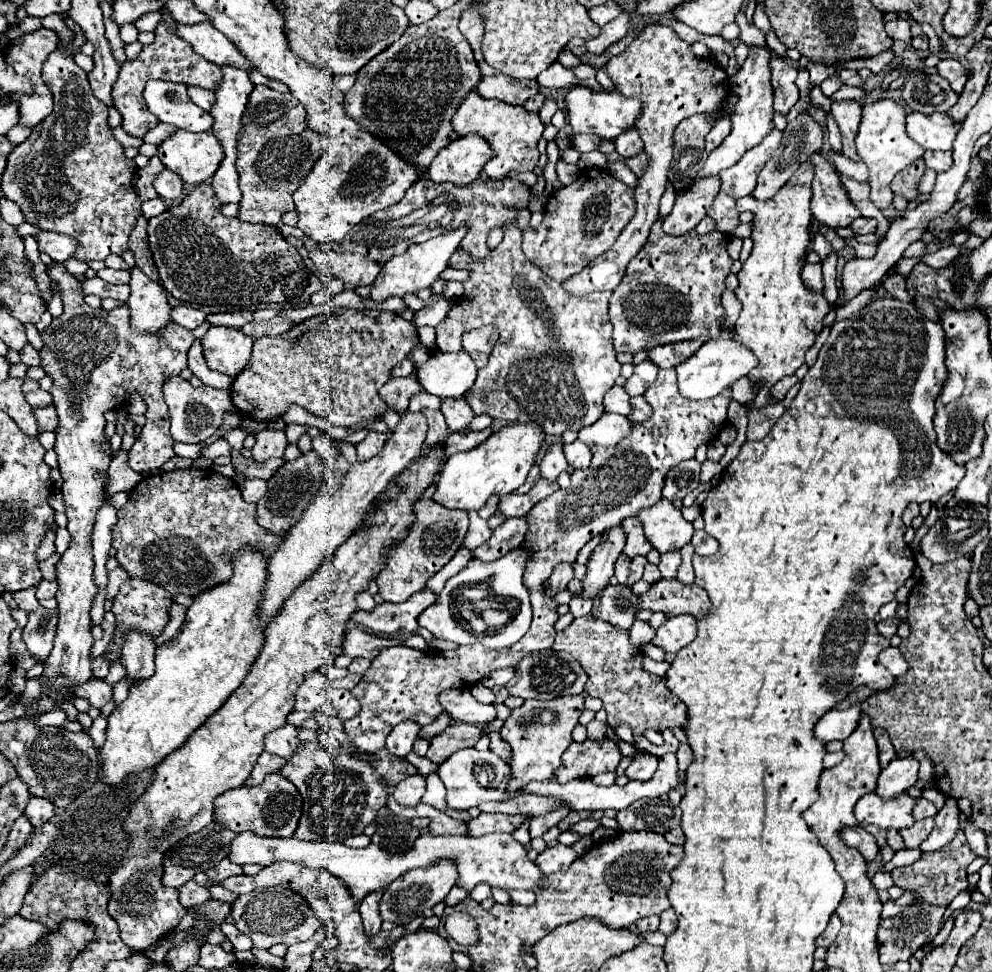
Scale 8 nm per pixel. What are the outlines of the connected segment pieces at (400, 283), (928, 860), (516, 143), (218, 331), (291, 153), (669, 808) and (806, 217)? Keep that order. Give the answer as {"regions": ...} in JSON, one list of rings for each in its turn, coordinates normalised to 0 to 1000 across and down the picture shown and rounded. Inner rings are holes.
{"regions":[[[[466,229],[464,234],[460,234],[458,238],[450,240],[450,242],[442,242],[442,244],[435,244],[423,252],[413,252],[409,260],[405,262],[399,262],[395,266],[391,266],[387,273],[385,273],[385,279],[377,291],[377,297],[375,297],[375,310],[387,310],[391,308],[393,303],[401,303],[405,306],[407,301],[417,301],[421,297],[427,297],[427,295],[433,295],[442,283],[450,277],[452,273],[452,266],[456,264],[456,260],[462,256],[464,248],[468,246],[472,238],[472,231]]],[[[966,855],[964,861],[950,873],[940,878],[929,878],[929,882],[915,892],[905,892],[899,896],[901,910],[905,910],[911,917],[919,917],[923,921],[923,929],[927,931],[942,931],[942,933],[954,933],[968,917],[976,913],[974,906],[974,892],[984,884],[984,878],[978,873],[972,855]]],[[[474,94],[466,102],[456,120],[456,133],[462,141],[468,141],[470,137],[482,137],[496,149],[500,162],[494,164],[487,174],[494,184],[506,184],[516,174],[518,176],[526,176],[528,172],[536,174],[542,168],[544,157],[540,153],[540,147],[546,141],[548,129],[542,116],[532,116],[524,108],[512,108],[508,104],[496,104],[496,102],[490,104],[480,94]]],[[[212,336],[204,349],[204,357],[212,380],[238,388],[252,371],[254,347],[236,336]]],[[[258,87],[246,116],[246,135],[242,137],[238,164],[244,197],[240,225],[278,234],[284,227],[284,221],[296,215],[294,199],[315,176],[325,157],[323,139],[310,133],[306,110],[292,96],[280,96],[272,90]]],[[[645,822],[637,826],[637,830],[625,834],[621,843],[627,855],[661,855],[669,859],[673,853],[685,851],[685,830],[677,828],[675,824],[667,824],[667,822]]],[[[810,168],[800,180],[798,184],[794,184],[794,188],[772,209],[762,209],[756,203],[748,203],[744,207],[744,217],[758,217],[760,219],[760,234],[758,234],[758,262],[754,264],[754,269],[748,273],[748,279],[744,281],[744,297],[742,303],[748,312],[748,322],[740,334],[742,345],[746,349],[746,353],[756,359],[762,367],[764,367],[764,376],[756,382],[756,390],[760,396],[766,398],[762,410],[758,417],[754,417],[756,421],[764,421],[770,419],[774,415],[778,415],[776,410],[776,398],[786,392],[792,386],[800,386],[800,382],[810,376],[810,363],[821,355],[823,345],[829,341],[831,336],[831,326],[837,320],[835,310],[831,308],[831,303],[821,303],[817,301],[806,287],[806,279],[813,271],[813,262],[815,262],[815,252],[819,250],[819,219],[817,219],[817,205],[819,205],[819,182],[821,182],[821,170],[819,168]]]]}

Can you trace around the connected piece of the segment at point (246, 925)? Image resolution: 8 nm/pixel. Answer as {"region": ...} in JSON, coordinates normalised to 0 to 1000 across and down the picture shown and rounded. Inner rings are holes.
{"region":[[[272,913],[270,917],[254,917],[248,921],[242,921],[234,929],[234,939],[232,943],[236,945],[236,952],[254,966],[258,976],[270,976],[278,970],[286,972],[296,972],[302,968],[310,968],[325,950],[315,941],[315,935],[302,921],[296,917],[286,917],[284,913]]]}

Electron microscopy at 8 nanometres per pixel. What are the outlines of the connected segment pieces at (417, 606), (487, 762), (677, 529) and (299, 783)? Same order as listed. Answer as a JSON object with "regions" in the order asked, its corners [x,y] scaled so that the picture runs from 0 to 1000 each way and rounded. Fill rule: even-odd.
{"regions":[[[[427,606],[427,608],[421,608],[419,612],[415,612],[415,616],[403,620],[403,622],[385,620],[385,622],[379,622],[379,627],[375,631],[359,629],[355,633],[355,639],[375,647],[379,653],[419,651],[423,629],[438,622],[440,616],[442,616],[442,612],[438,608]]],[[[464,771],[458,777],[454,777],[446,787],[444,787],[444,801],[452,812],[450,818],[450,826],[456,832],[474,832],[474,830],[482,830],[488,824],[498,824],[502,822],[502,816],[508,812],[508,808],[514,801],[514,789],[504,783],[502,777],[498,777],[496,773],[482,773],[482,771]]],[[[665,513],[661,520],[643,528],[649,550],[665,569],[688,565],[698,555],[698,538],[692,538],[677,515]]],[[[304,764],[302,773],[284,789],[282,795],[300,810],[306,822],[304,841],[296,861],[306,865],[345,865],[353,859],[365,859],[367,851],[381,838],[381,832],[389,828],[389,814],[383,801],[397,808],[421,793],[411,783],[395,781],[389,771],[365,783],[363,791],[359,787],[359,793],[347,793],[335,785],[323,764]]]]}

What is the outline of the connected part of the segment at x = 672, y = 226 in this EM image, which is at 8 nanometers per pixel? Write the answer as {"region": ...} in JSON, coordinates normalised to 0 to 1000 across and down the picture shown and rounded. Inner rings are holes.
{"region":[[[724,180],[702,184],[692,199],[681,203],[677,219],[667,227],[667,236],[673,242],[690,242],[698,238],[712,223],[720,203],[726,197],[726,188],[728,186]]]}

